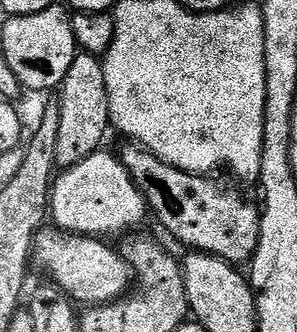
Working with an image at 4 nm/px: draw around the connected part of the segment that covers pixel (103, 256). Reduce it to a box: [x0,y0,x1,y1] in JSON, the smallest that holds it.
[32,227,135,306]

